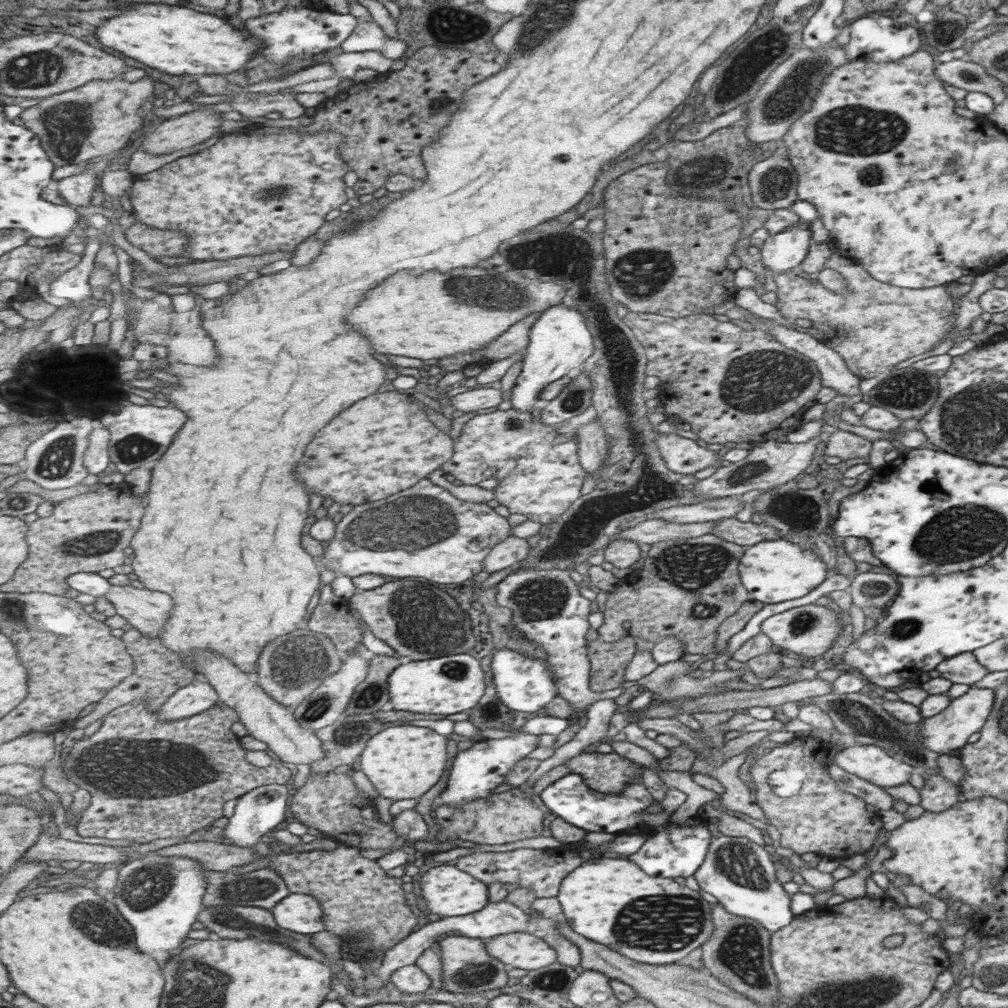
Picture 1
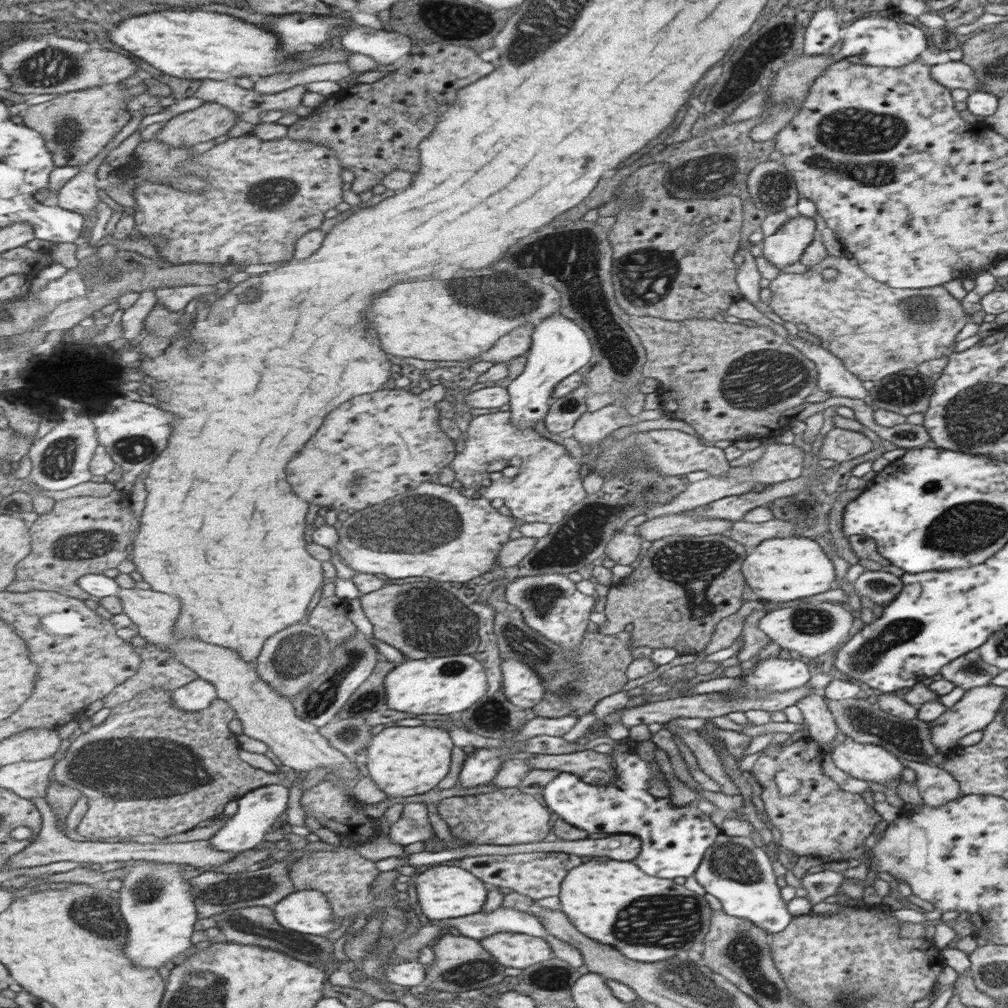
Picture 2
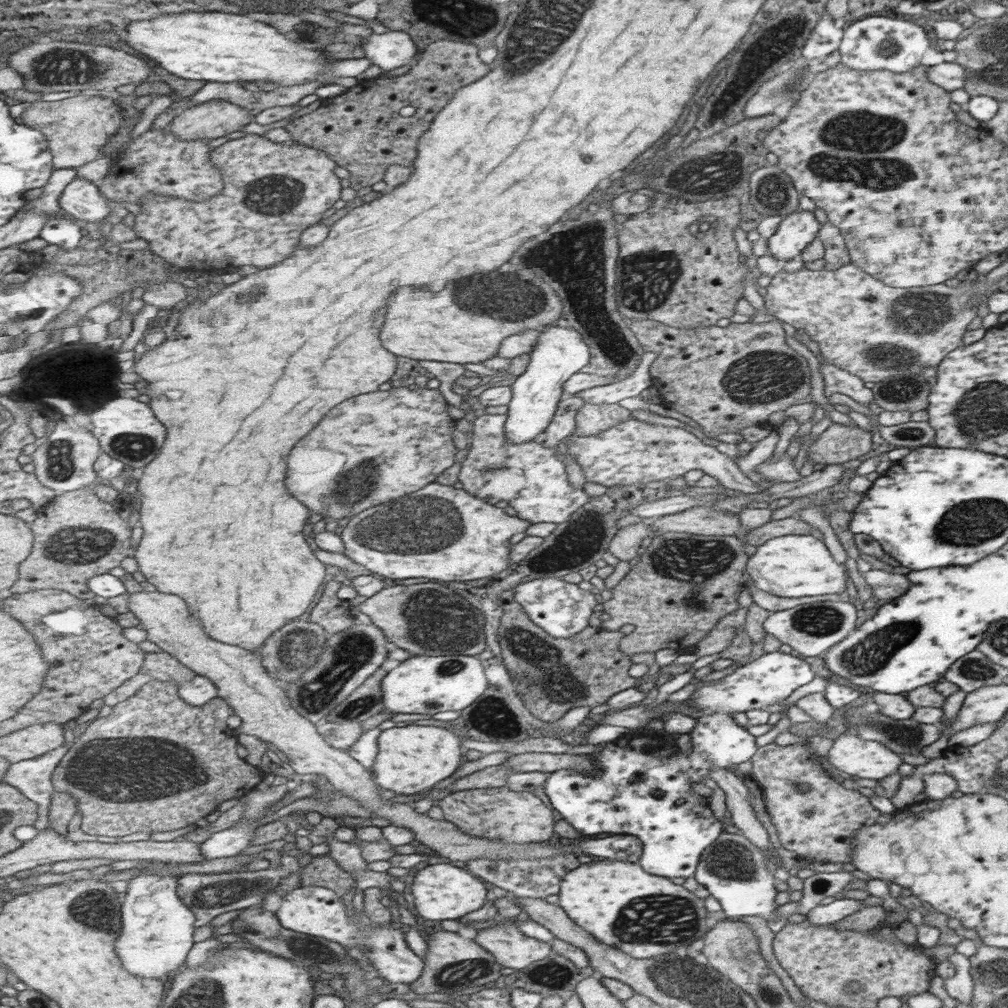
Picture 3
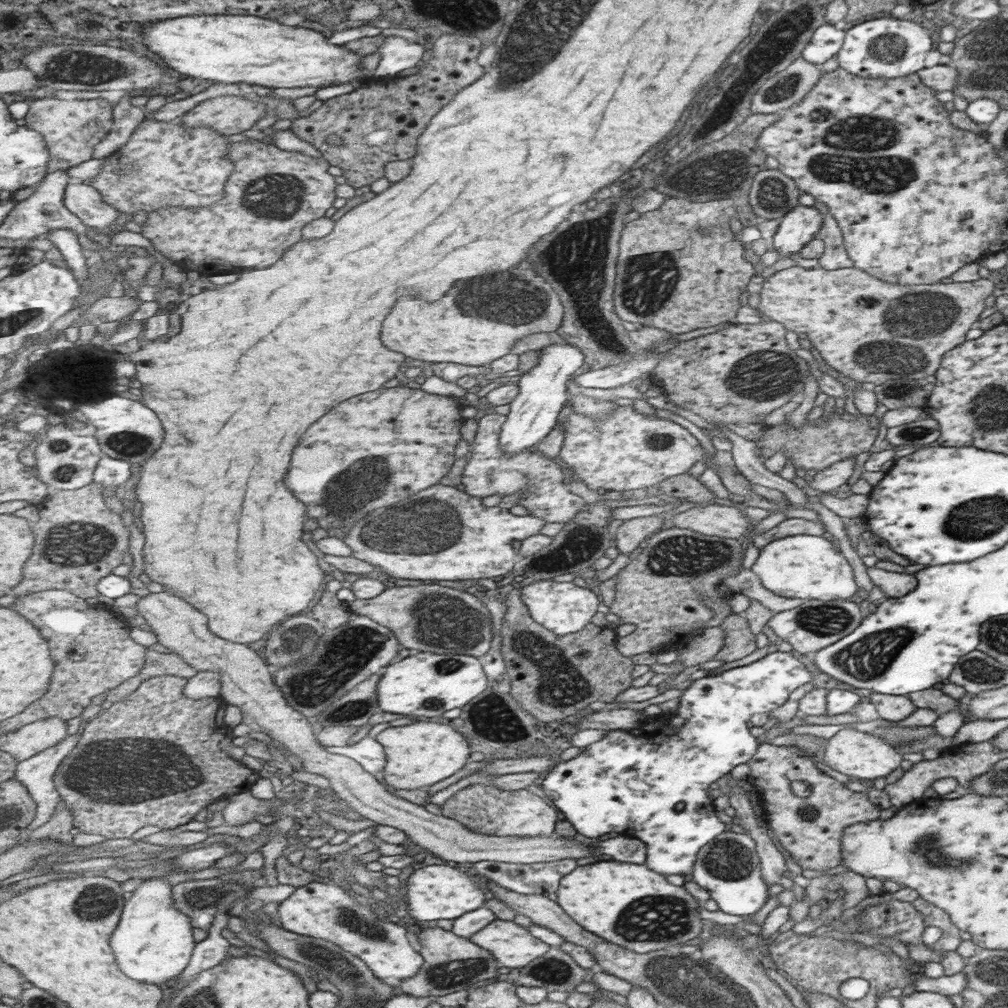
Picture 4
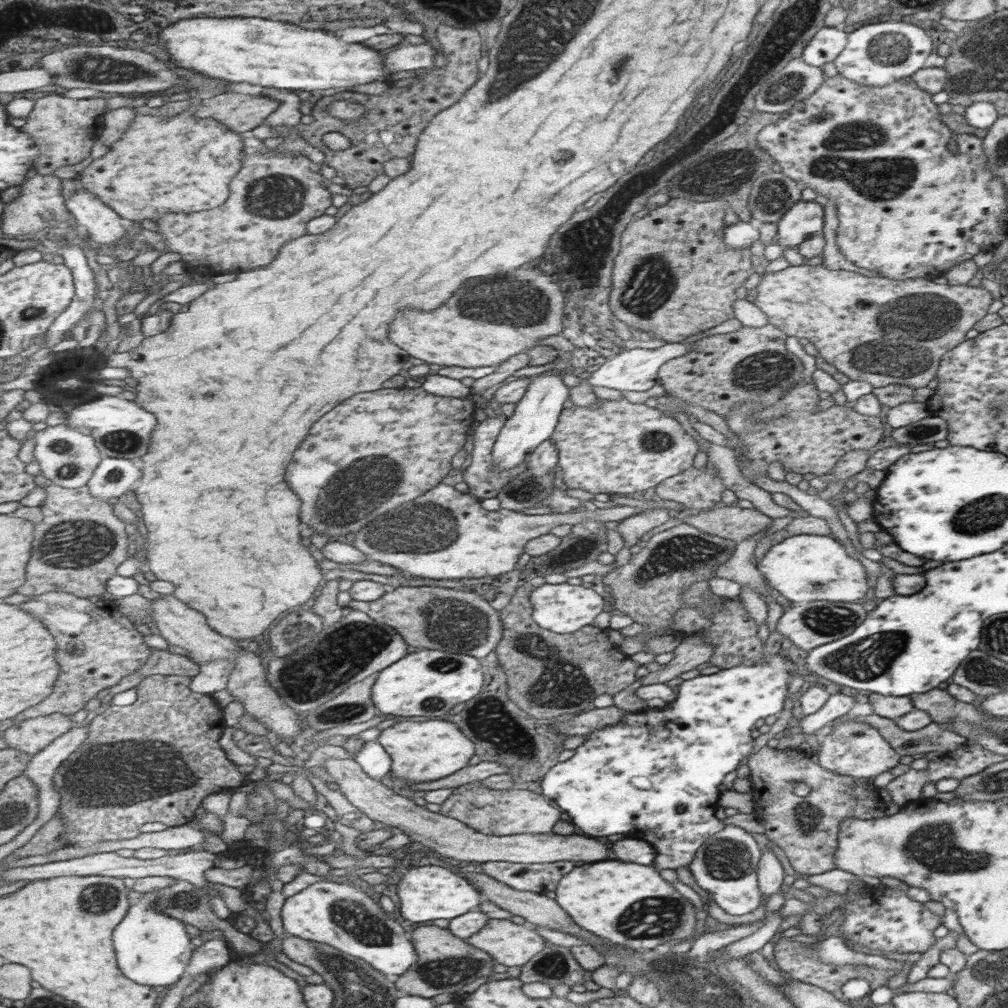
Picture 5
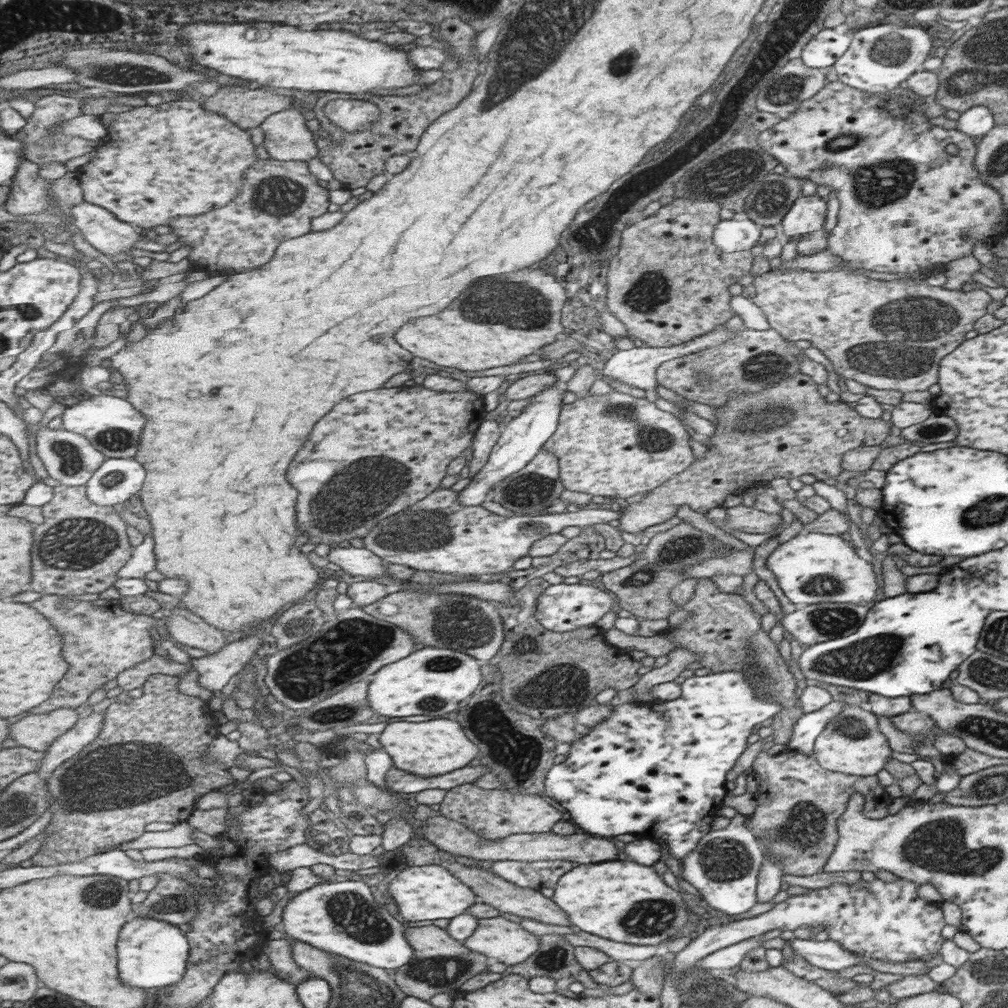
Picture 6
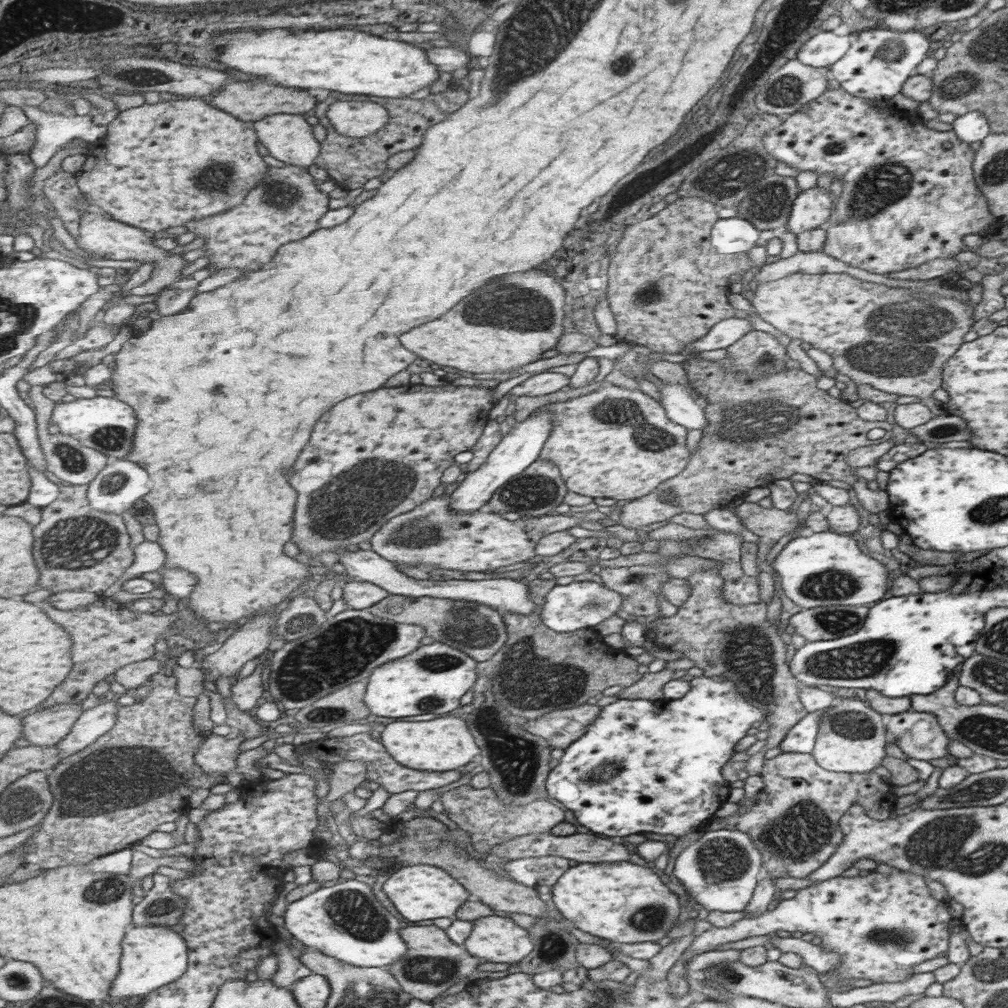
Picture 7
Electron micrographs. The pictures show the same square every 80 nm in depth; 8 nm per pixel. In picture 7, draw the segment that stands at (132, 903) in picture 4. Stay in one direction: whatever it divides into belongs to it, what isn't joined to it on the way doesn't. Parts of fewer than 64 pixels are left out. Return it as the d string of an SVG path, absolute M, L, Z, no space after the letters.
M133 924L124 938L124 953L121 959L121 976L112 984L111 995L115 1003L122 998L146 996L161 986L168 986L179 980L188 970L189 946L182 933L173 932L164 925Z

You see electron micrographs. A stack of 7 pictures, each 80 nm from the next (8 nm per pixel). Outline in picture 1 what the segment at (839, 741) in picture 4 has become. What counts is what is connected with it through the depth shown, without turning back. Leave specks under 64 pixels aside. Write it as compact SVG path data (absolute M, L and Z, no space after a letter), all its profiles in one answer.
M857 745L847 748L837 748L831 762L835 763L845 772L855 775L857 778L869 781L878 787L892 787L907 783L909 774L915 771L911 766L899 761L895 756L888 756L886 751L873 745Z

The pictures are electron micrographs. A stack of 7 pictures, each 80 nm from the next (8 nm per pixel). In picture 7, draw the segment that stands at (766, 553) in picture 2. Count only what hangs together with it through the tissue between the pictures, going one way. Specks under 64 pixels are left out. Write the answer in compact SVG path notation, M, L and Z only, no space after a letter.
M815 532L802 533L795 539L789 541L777 554L771 563L772 569L776 571L779 578L779 585L782 593L801 609L815 608L816 606L863 606L863 604L871 604L877 602L885 596L887 592L887 566L883 562L877 562L869 556L865 556L859 548L857 548L857 538L853 536L849 538L849 534L833 533L833 532Z

